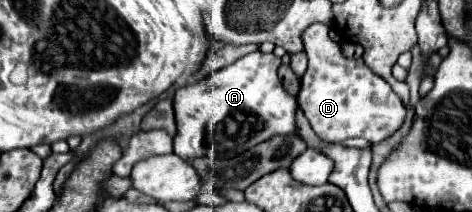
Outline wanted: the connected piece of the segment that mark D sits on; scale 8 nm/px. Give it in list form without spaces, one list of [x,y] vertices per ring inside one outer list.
[[[312,24],[302,40],[304,40],[304,48],[306,48],[306,56],[308,56],[308,70],[304,72],[302,80],[300,80],[300,92],[298,92],[298,104],[302,106],[312,130],[326,142],[342,142],[346,138],[366,138],[372,144],[378,144],[380,140],[388,138],[396,128],[400,128],[400,124],[404,122],[406,116],[406,108],[402,104],[402,100],[398,98],[398,94],[394,94],[394,90],[390,88],[390,84],[380,78],[378,74],[374,74],[364,60],[348,60],[342,56],[342,52],[338,50],[338,42],[332,42],[330,36],[330,26],[326,24]]]

